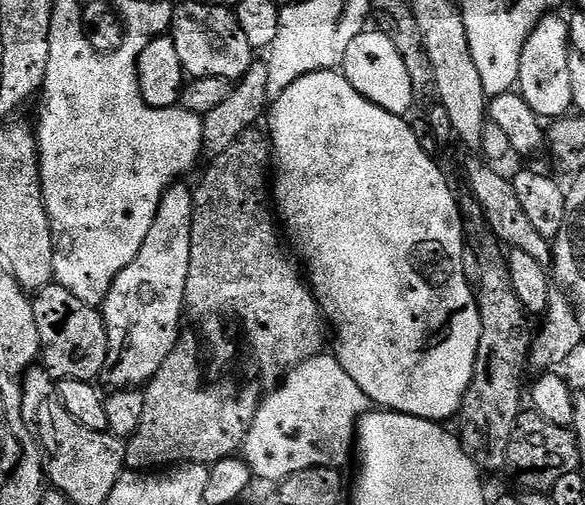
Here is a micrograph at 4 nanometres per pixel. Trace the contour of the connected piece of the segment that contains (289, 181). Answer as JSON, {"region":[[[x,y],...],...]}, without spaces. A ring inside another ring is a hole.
{"region":[[[336,70],[311,72],[298,78],[298,82],[286,86],[286,90],[282,90],[271,101],[266,124],[267,120],[269,128],[267,131],[270,133],[270,160],[274,165],[274,208],[283,231],[286,236],[288,231],[297,254],[304,259],[306,280],[320,306],[323,319],[330,328],[332,323],[332,328],[336,331],[336,349],[334,349],[336,359],[344,367],[346,374],[350,374],[350,378],[354,378],[354,382],[362,386],[369,401],[381,409],[437,422],[447,421],[447,416],[455,417],[460,400],[466,394],[474,374],[478,338],[482,338],[482,322],[478,314],[473,285],[464,272],[466,237],[464,223],[460,221],[458,196],[457,193],[452,193],[443,170],[424,153],[415,130],[407,124],[404,116],[396,116],[393,112],[382,110],[365,96],[360,96],[358,90],[350,86],[348,79]],[[432,396],[448,396],[448,400],[432,400]]]}

